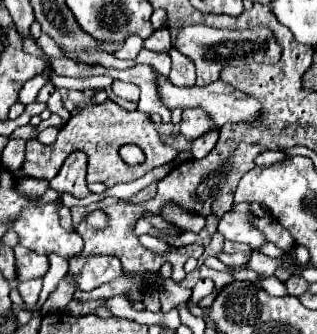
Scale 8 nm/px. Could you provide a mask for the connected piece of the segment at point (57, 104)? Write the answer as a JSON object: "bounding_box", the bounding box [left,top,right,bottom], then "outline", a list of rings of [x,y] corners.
{"bounding_box":[46,91,71,121],"outline":[[[53,91],[53,95],[49,98],[46,105],[47,108],[51,111],[51,113],[56,113],[63,119],[63,121],[67,121],[71,115],[69,115],[69,111],[65,109],[63,106],[63,99],[59,93],[59,91]]]}

